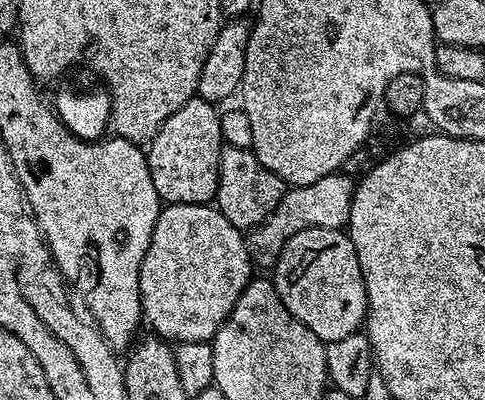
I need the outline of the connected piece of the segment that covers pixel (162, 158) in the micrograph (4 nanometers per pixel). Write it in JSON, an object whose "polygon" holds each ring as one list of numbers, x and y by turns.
{"polygon":[[195,97,190,99,156,133,146,151,146,160,152,173,152,185,156,185,156,193,163,204,168,203,205,203,209,204,218,193,218,170,220,169,220,153,223,149,220,133,220,111,208,100]]}

